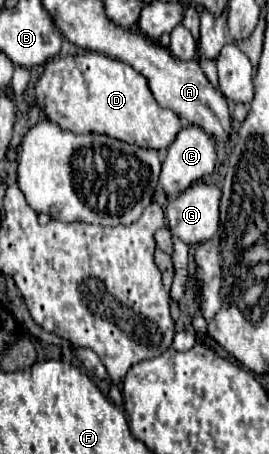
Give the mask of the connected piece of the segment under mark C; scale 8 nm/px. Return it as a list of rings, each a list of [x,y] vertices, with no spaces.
[[[187,126],[179,132],[179,136],[175,138],[175,142],[169,146],[163,166],[161,166],[161,176],[159,176],[159,184],[163,188],[163,192],[167,196],[177,196],[183,190],[187,190],[193,182],[197,182],[199,178],[207,176],[213,172],[215,168],[215,140],[211,136],[207,136],[201,128],[195,126]]]

